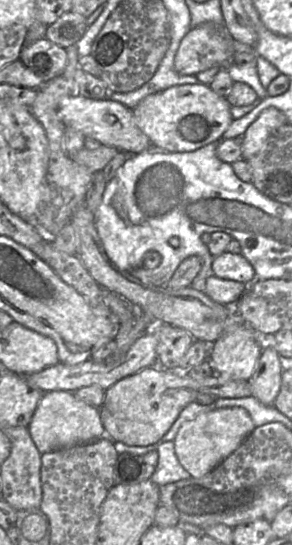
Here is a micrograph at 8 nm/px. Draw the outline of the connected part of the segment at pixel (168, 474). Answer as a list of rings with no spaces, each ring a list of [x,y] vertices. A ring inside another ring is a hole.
[[[165,441],[157,448],[159,460],[151,480],[158,486],[175,483],[191,478],[191,474],[182,466],[176,452],[174,441]]]

